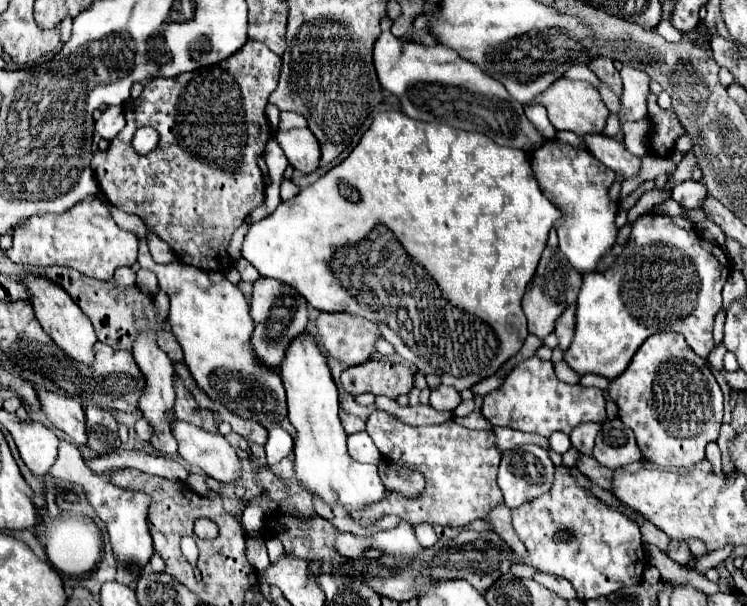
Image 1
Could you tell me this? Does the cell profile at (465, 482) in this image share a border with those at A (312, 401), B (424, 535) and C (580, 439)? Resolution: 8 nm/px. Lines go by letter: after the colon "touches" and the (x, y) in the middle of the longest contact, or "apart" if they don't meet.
A: touches (374, 503)
B: touches (424, 521)
C: apart

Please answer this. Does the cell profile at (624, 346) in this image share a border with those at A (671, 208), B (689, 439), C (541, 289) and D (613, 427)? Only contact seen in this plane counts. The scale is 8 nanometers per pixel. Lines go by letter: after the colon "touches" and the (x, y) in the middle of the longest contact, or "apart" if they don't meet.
A: touches (663, 214)
B: touches (652, 335)
C: touches (579, 289)
D: apart

